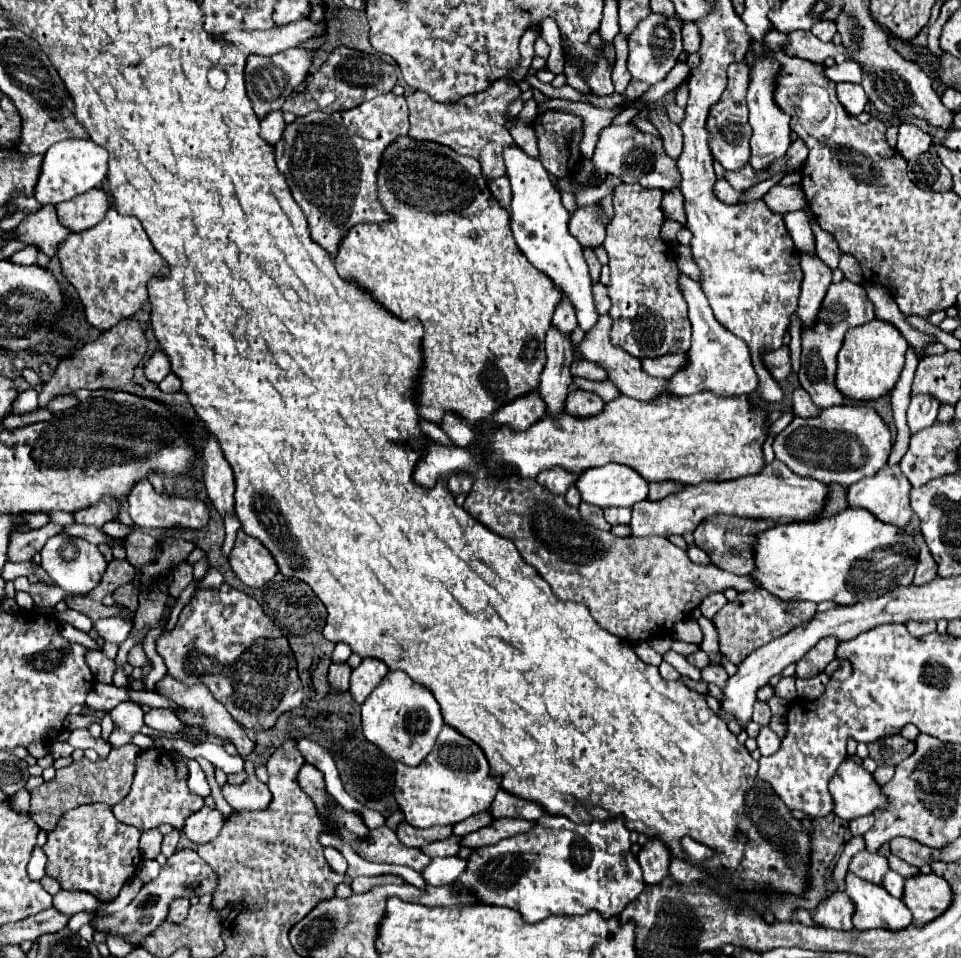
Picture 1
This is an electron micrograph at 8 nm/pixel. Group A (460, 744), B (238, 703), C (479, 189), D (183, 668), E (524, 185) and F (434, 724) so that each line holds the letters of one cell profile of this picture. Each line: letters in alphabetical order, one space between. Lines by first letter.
A
B D
C
E
F

